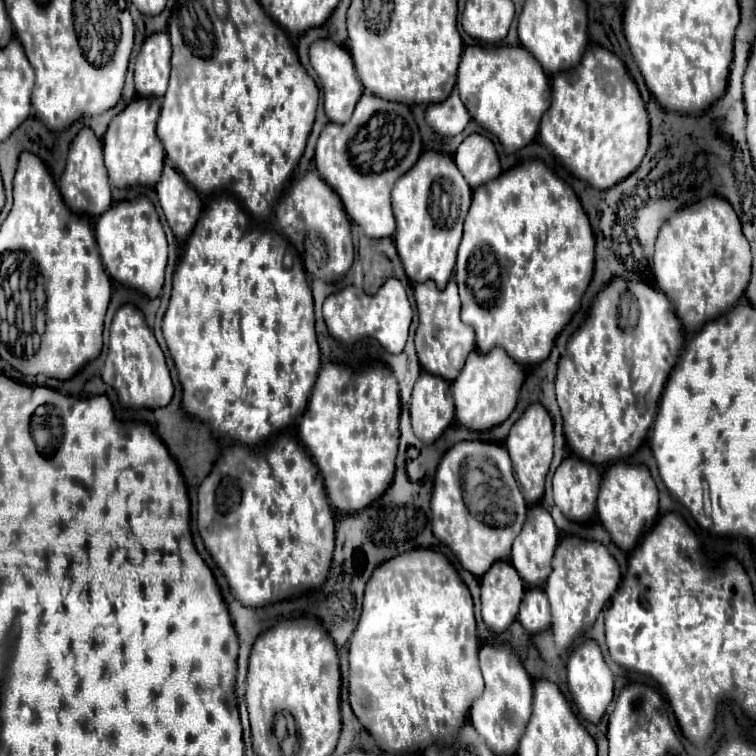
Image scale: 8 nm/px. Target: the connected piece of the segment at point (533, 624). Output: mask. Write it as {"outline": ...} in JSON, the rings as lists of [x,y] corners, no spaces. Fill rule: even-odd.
{"outline":[[[528,587],[520,603],[518,621],[530,633],[540,633],[550,627],[550,603],[540,587]]]}

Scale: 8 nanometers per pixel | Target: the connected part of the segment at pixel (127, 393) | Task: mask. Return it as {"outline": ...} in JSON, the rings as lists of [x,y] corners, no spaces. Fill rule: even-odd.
{"outline":[[[122,305],[112,319],[108,357],[102,369],[102,379],[118,391],[120,403],[124,407],[166,407],[174,395],[174,385],[164,353],[152,329],[146,325],[144,313],[136,305]]]}

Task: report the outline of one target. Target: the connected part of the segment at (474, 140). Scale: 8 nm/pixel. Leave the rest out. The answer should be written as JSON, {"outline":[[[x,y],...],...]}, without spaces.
{"outline":[[[472,133],[460,143],[454,153],[454,161],[472,189],[500,175],[500,159],[496,147],[488,137],[480,133]]]}

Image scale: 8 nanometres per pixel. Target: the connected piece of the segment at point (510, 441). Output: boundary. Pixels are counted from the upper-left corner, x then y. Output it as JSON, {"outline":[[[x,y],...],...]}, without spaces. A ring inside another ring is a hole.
{"outline":[[[532,403],[524,411],[524,415],[512,425],[512,429],[504,441],[504,445],[510,453],[510,459],[512,459],[512,469],[516,473],[518,485],[520,485],[528,505],[540,503],[540,499],[544,495],[544,479],[546,479],[550,461],[552,461],[552,441],[554,441],[552,417],[540,403]]]}

